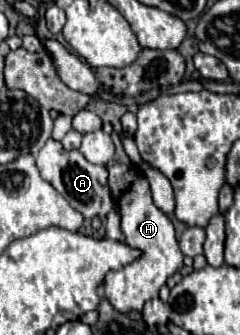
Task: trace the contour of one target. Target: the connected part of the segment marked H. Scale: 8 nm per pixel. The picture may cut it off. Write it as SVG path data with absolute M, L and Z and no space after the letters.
M120 161L106 165L106 169L108 169L110 195L122 217L120 227L124 233L124 243L130 245L132 249L142 251L142 255L134 259L130 265L124 265L120 271L106 273L104 289L108 301L116 311L120 313L128 313L132 309L140 311L148 299L158 297L158 291L166 283L166 279L184 267L182 263L184 255L178 247L172 221L152 201L152 193L146 177L134 165L126 165Z

